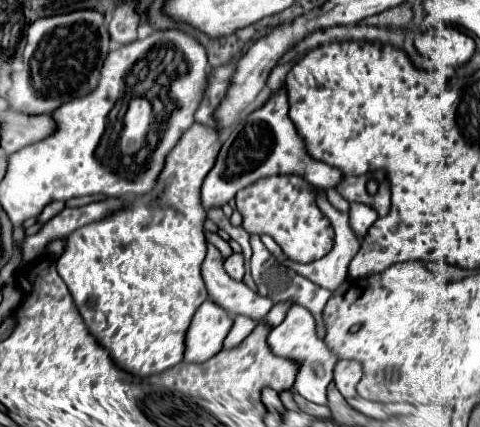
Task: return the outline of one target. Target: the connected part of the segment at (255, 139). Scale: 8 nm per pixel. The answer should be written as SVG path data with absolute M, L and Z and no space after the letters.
M285 85L269 97L269 101L247 113L231 131L227 141L221 145L221 151L217 155L217 165L207 173L201 189L201 203L205 209L221 207L223 203L229 203L239 189L245 189L247 185L255 183L257 179L271 177L277 173L297 173L303 175L311 185L323 187L323 189L335 189L337 183L341 183L343 173L335 167L329 167L325 163L317 163L305 153L303 139L297 135L295 125L291 123L289 115L289 103L287 103L287 89Z

